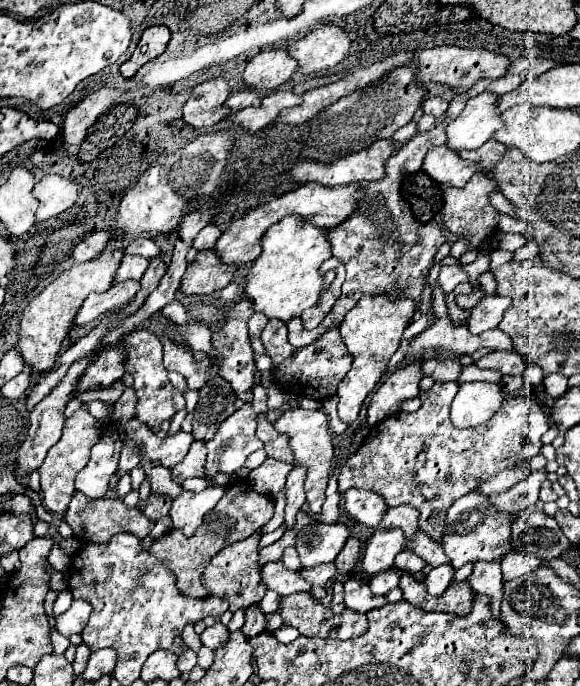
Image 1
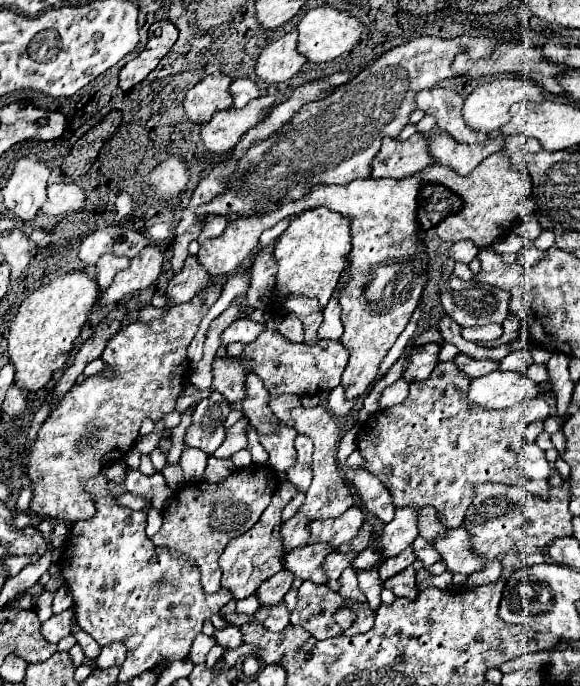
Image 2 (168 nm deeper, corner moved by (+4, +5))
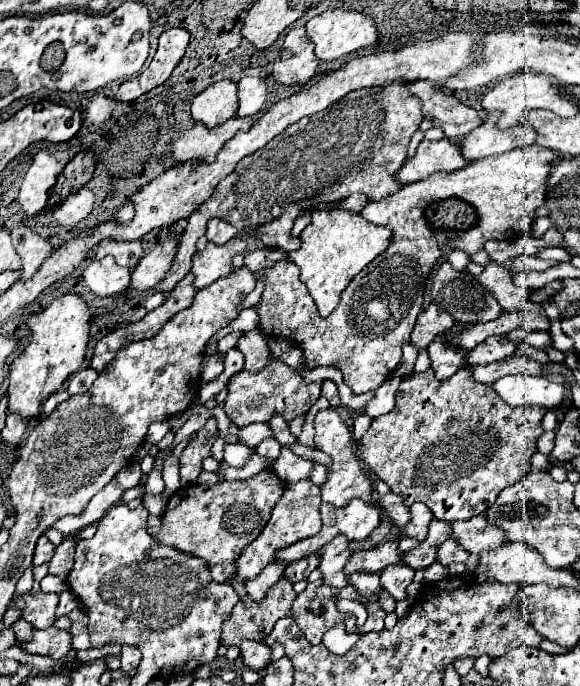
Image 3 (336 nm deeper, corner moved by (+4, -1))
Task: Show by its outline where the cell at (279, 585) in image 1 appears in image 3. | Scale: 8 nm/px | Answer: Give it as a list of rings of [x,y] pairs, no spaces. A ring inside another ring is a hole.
[[[336,536],[332,542],[318,550],[318,570],[322,572],[322,580],[334,588],[348,586],[348,578],[344,576],[344,564],[350,558],[348,540],[344,536]]]

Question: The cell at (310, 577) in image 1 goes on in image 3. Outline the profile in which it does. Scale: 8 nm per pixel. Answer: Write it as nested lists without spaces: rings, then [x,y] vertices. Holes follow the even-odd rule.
[[[384,542],[384,544],[378,544],[374,548],[370,548],[370,550],[356,552],[352,556],[356,562],[346,566],[348,574],[350,572],[380,572],[388,564],[396,564],[400,560],[400,554],[398,554],[396,546],[398,546],[398,542]]]

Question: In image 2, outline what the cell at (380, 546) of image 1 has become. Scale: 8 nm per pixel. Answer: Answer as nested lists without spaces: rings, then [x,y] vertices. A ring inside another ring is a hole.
[[[398,508],[392,522],[382,532],[382,552],[396,556],[418,536],[418,508]]]

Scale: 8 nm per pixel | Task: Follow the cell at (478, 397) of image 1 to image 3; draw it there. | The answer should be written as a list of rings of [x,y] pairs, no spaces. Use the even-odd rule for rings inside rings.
[[[504,376],[490,384],[492,392],[504,400],[504,404],[516,406],[546,406],[554,408],[564,400],[564,384],[552,384],[542,376]]]

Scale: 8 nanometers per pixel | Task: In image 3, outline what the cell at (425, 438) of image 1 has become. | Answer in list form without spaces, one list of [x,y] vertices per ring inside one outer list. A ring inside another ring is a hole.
[[[460,368],[448,380],[438,380],[434,372],[426,370],[402,380],[396,392],[396,408],[372,420],[368,432],[358,440],[356,454],[390,486],[390,492],[404,498],[406,506],[424,502],[438,520],[470,520],[494,504],[504,488],[530,472],[530,456],[536,452],[544,414],[546,408],[510,408],[502,404],[498,396],[490,396],[488,384],[480,384],[470,376],[468,368]]]

